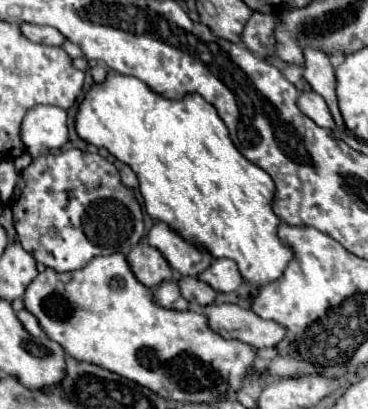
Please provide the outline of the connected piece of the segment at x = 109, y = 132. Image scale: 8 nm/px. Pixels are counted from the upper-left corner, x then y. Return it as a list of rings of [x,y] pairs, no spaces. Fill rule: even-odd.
[[[113,72],[105,84],[93,84],[87,92],[79,106],[75,128],[83,140],[97,148],[107,148],[117,160],[133,168],[139,178],[145,210],[151,218],[165,222],[173,232],[197,244],[197,248],[209,252],[213,258],[233,260],[251,292],[277,280],[289,260],[293,260],[293,250],[277,236],[281,220],[273,212],[273,178],[235,148],[217,110],[199,94],[185,96],[183,100],[167,100],[151,92],[141,80]]]

